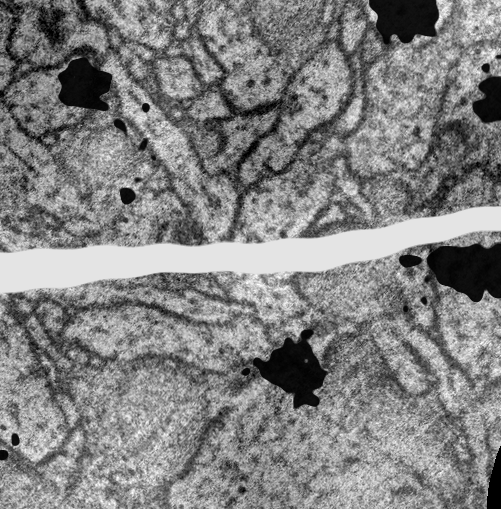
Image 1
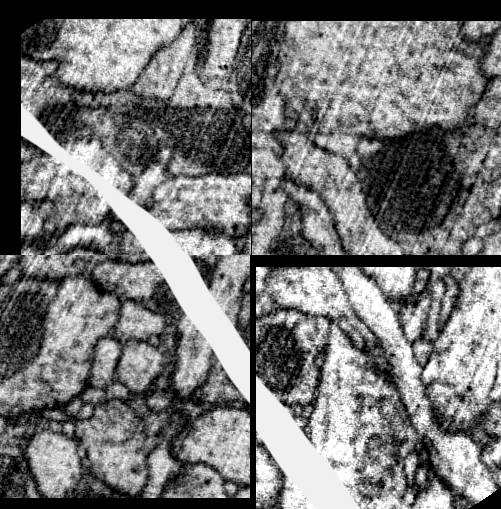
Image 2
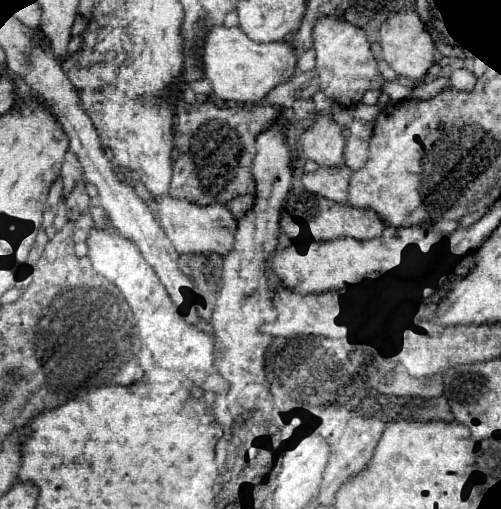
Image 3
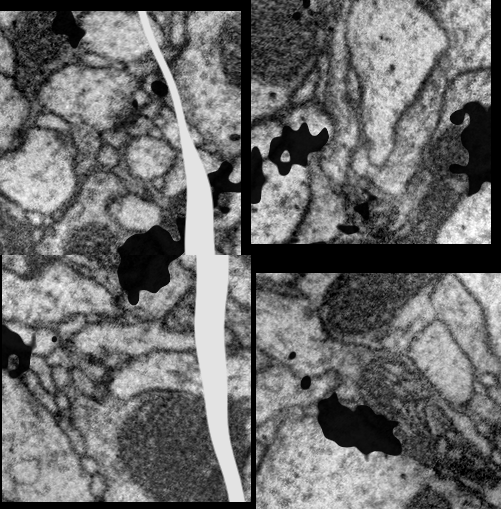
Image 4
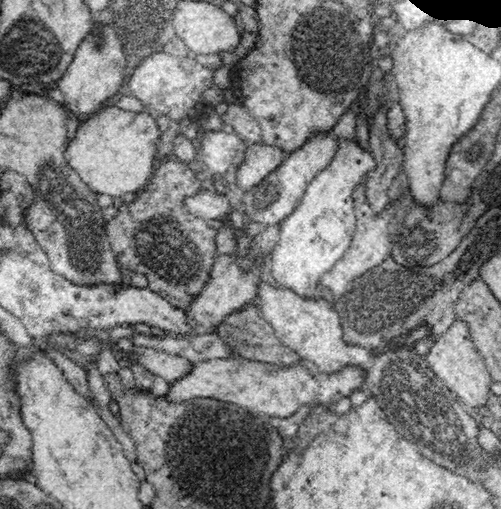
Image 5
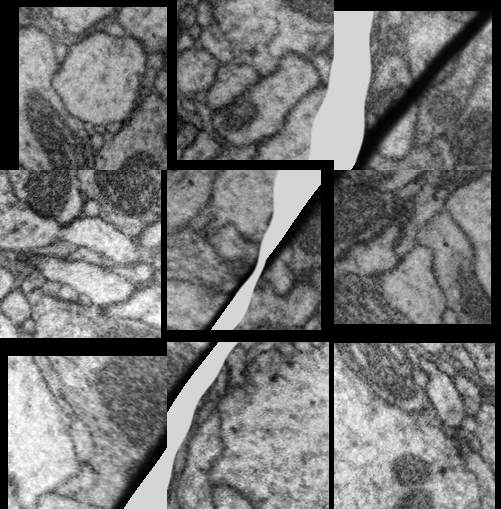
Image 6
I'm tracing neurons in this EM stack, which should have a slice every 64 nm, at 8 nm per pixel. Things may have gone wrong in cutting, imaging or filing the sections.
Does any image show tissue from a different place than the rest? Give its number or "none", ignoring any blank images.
none

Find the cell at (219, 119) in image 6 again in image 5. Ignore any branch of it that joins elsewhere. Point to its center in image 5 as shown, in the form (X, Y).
(277, 196)

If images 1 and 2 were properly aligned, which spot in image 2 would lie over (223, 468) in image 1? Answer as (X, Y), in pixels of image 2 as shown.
(404, 108)

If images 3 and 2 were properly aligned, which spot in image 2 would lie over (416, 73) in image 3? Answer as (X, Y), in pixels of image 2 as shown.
(43, 432)

